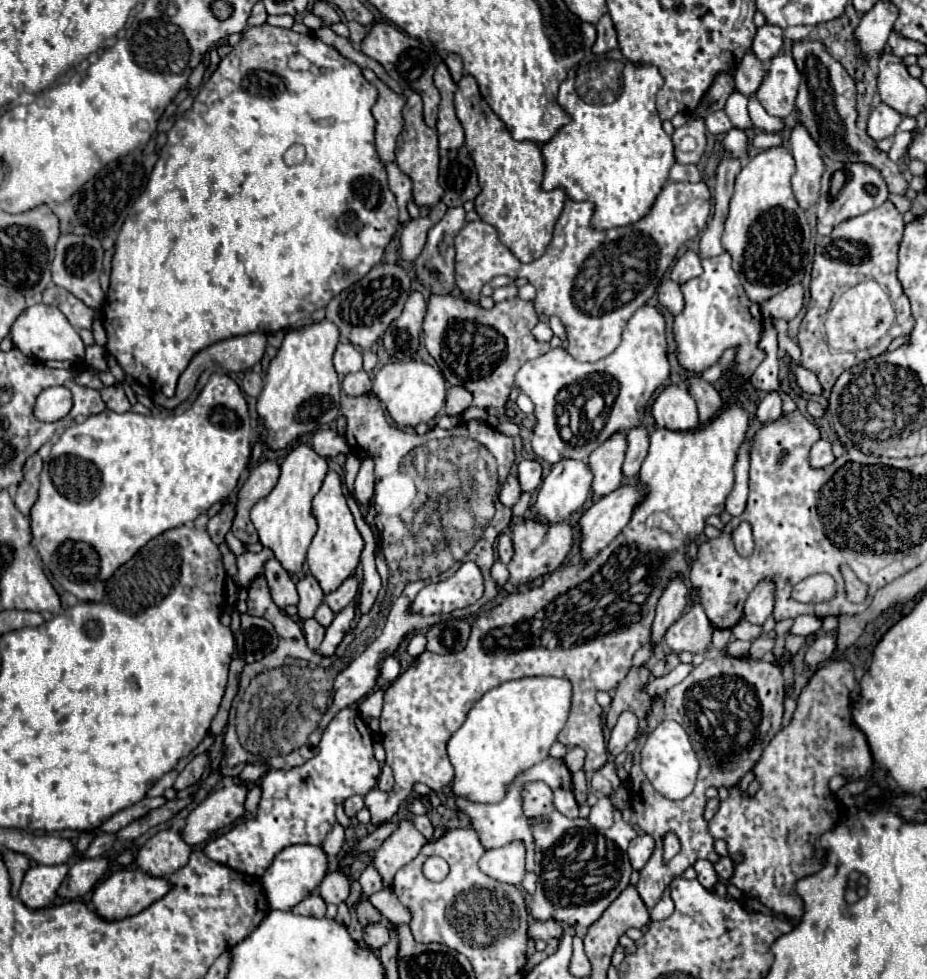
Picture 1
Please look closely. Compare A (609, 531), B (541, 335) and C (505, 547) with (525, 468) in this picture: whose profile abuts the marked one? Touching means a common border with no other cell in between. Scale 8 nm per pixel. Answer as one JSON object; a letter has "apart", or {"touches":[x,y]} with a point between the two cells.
{"A":"apart","B":"apart","C":"apart"}

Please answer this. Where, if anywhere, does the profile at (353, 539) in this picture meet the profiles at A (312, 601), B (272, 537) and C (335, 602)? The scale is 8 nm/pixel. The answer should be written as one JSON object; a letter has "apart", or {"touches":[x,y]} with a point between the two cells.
{"A":{"touches":[318,583]},"B":{"touches":[314,516]},"C":{"touches":[341,584]}}

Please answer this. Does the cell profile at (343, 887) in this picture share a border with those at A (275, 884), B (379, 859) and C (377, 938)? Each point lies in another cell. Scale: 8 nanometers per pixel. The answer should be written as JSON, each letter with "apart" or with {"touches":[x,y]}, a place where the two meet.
{"A":{"touches":[322,879]},"B":"apart","C":"apart"}

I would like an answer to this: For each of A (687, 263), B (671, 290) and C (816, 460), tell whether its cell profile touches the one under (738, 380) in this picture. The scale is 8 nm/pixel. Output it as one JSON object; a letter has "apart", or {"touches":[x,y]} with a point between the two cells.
{"A":{"touches":[698,275]},"B":{"touches":[683,301]},"C":"apart"}

